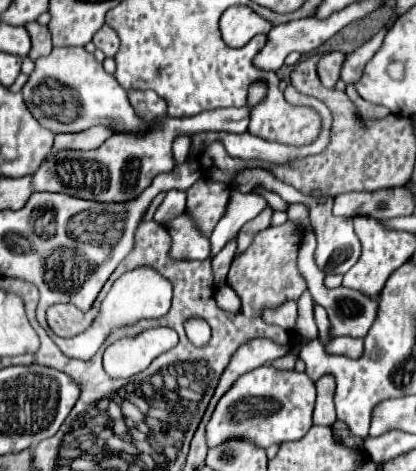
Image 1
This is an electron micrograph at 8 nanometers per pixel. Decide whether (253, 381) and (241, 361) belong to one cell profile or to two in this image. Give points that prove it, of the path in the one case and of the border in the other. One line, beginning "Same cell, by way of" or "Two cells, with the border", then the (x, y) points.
Two cells, with the border (212, 416), (220, 398), (232, 388), (233, 383), (236, 383), (238, 378), (260, 366), (264, 366), (264, 364), (269, 365)

